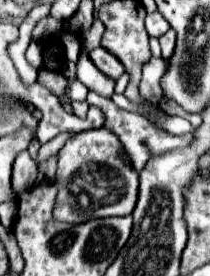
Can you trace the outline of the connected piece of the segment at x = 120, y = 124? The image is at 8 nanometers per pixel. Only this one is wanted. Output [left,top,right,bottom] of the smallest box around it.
[87,91,193,171]

